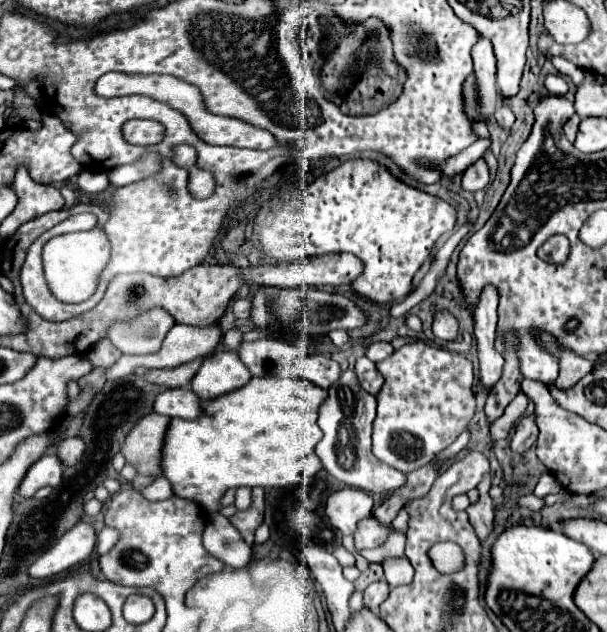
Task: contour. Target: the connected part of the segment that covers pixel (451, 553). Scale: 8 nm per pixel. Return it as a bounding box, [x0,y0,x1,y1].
[430,543,464,573]

